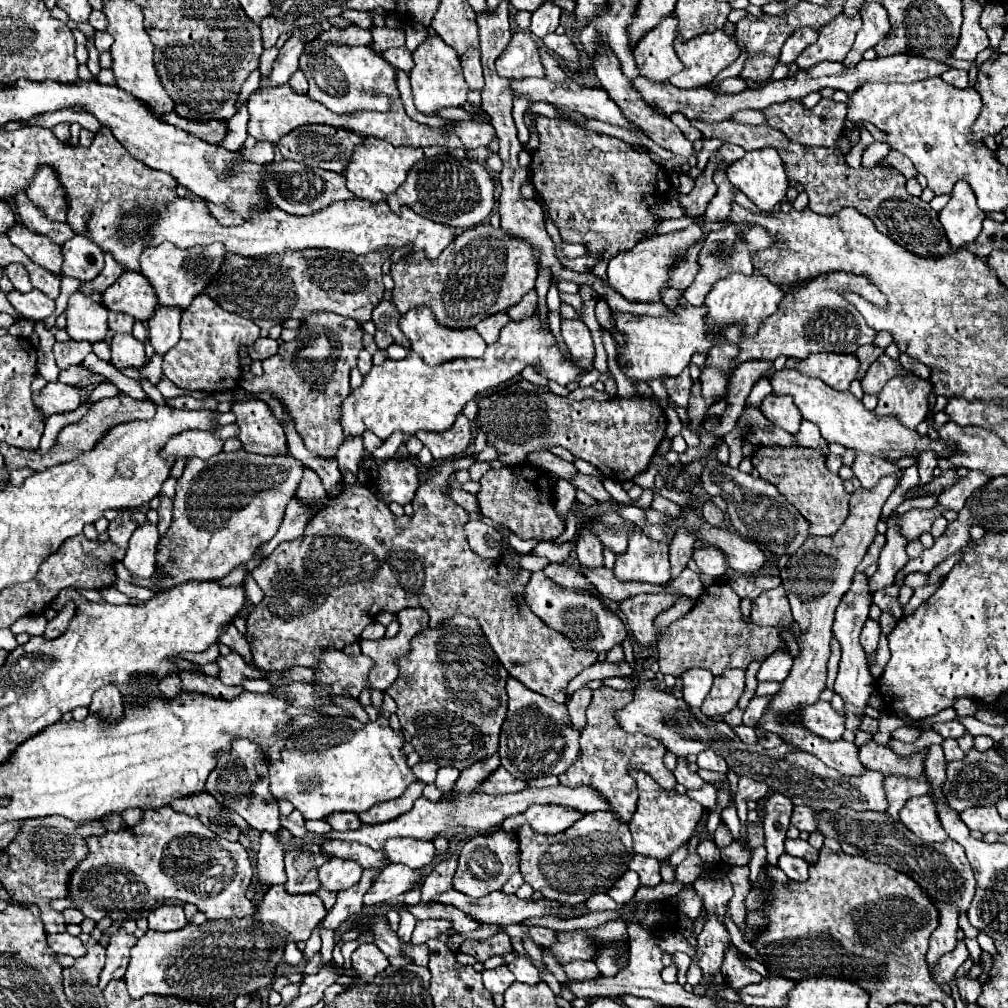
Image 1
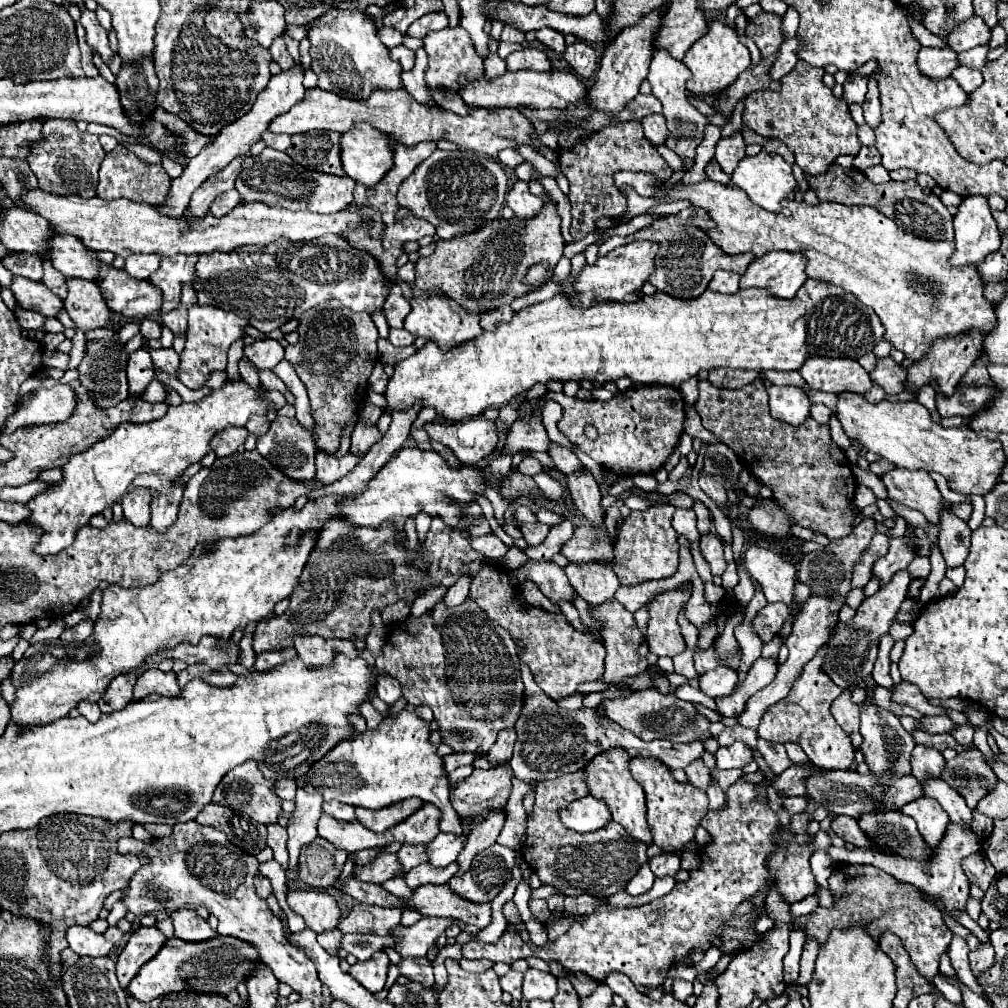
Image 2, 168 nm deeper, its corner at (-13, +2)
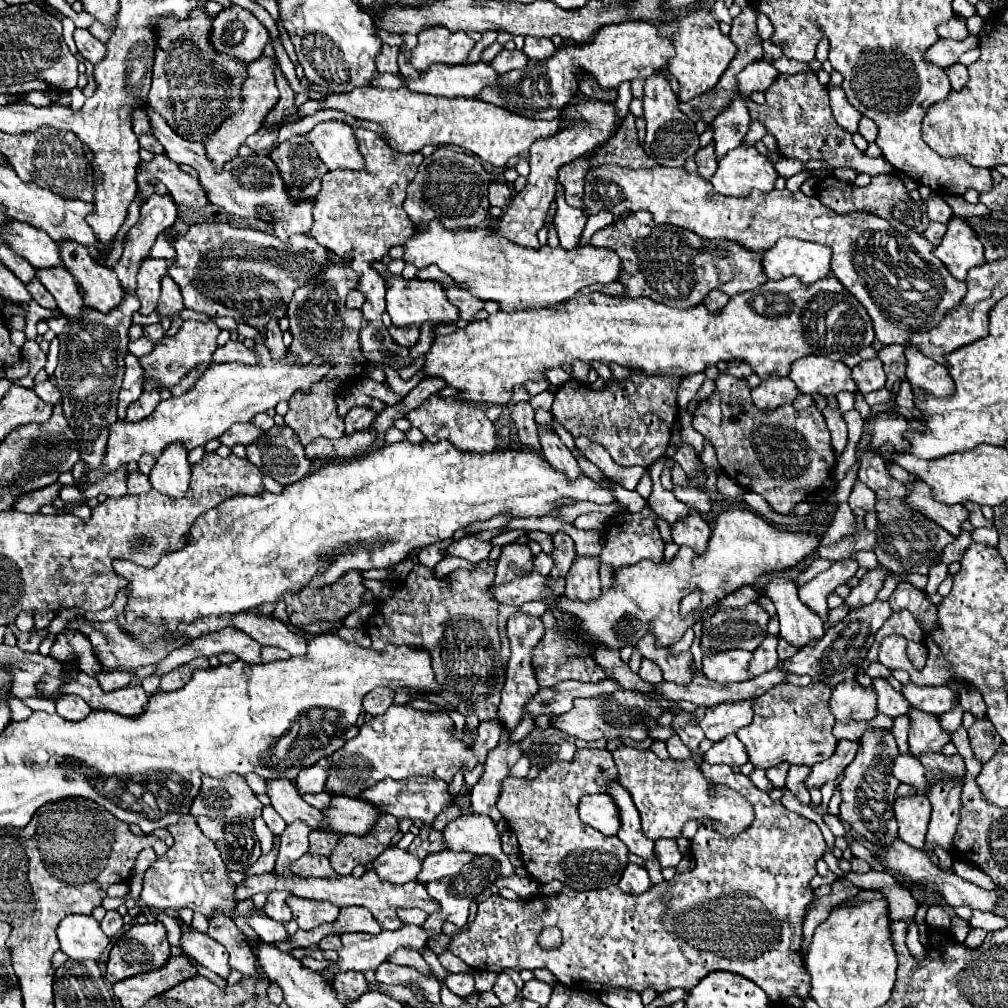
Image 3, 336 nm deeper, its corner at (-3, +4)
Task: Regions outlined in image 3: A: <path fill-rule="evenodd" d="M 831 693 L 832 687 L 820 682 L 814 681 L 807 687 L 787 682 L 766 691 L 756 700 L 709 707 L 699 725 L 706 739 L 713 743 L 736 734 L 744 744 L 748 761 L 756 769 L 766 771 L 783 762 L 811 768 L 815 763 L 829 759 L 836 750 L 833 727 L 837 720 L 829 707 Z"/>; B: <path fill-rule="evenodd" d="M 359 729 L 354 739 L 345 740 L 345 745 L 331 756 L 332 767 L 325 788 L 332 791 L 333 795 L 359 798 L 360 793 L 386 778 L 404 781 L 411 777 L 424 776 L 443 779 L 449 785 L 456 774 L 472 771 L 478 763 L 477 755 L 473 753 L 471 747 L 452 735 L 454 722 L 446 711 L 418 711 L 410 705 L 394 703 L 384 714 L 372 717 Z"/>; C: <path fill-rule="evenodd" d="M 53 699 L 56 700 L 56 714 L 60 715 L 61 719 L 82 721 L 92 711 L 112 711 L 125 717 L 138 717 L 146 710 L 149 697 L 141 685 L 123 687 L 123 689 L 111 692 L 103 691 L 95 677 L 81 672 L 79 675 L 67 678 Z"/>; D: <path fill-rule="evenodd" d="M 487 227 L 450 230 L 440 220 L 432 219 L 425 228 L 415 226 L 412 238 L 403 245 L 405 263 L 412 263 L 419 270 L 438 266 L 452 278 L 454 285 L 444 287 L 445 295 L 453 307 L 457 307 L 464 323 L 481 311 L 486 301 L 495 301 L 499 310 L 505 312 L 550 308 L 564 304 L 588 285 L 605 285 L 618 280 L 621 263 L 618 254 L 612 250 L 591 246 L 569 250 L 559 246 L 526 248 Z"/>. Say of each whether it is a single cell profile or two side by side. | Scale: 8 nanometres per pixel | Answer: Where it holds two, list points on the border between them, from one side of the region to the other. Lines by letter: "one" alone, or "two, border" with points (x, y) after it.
A: two, border (754, 700), (751, 720), (734, 733)
B: one
C: two, border (56, 700), (63, 694), (76, 694), (92, 710)
D: two, border (454, 285), (467, 290), (475, 298), (479, 298), (483, 302)

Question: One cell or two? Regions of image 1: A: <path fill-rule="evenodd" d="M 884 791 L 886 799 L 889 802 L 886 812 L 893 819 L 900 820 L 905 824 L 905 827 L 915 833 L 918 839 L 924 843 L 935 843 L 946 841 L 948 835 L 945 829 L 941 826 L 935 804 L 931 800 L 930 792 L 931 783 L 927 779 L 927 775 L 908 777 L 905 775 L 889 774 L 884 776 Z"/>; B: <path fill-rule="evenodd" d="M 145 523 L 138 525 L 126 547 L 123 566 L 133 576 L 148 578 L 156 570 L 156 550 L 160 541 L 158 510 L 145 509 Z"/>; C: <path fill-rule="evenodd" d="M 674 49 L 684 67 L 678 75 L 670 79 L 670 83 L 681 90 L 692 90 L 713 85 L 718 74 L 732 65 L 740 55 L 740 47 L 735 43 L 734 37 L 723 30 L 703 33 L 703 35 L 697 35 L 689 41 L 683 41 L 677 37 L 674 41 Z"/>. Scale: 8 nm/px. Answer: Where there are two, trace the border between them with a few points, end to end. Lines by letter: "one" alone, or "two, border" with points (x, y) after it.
A: two, border (929, 794), (913, 795), (898, 812), (900, 819)
B: one
C: one

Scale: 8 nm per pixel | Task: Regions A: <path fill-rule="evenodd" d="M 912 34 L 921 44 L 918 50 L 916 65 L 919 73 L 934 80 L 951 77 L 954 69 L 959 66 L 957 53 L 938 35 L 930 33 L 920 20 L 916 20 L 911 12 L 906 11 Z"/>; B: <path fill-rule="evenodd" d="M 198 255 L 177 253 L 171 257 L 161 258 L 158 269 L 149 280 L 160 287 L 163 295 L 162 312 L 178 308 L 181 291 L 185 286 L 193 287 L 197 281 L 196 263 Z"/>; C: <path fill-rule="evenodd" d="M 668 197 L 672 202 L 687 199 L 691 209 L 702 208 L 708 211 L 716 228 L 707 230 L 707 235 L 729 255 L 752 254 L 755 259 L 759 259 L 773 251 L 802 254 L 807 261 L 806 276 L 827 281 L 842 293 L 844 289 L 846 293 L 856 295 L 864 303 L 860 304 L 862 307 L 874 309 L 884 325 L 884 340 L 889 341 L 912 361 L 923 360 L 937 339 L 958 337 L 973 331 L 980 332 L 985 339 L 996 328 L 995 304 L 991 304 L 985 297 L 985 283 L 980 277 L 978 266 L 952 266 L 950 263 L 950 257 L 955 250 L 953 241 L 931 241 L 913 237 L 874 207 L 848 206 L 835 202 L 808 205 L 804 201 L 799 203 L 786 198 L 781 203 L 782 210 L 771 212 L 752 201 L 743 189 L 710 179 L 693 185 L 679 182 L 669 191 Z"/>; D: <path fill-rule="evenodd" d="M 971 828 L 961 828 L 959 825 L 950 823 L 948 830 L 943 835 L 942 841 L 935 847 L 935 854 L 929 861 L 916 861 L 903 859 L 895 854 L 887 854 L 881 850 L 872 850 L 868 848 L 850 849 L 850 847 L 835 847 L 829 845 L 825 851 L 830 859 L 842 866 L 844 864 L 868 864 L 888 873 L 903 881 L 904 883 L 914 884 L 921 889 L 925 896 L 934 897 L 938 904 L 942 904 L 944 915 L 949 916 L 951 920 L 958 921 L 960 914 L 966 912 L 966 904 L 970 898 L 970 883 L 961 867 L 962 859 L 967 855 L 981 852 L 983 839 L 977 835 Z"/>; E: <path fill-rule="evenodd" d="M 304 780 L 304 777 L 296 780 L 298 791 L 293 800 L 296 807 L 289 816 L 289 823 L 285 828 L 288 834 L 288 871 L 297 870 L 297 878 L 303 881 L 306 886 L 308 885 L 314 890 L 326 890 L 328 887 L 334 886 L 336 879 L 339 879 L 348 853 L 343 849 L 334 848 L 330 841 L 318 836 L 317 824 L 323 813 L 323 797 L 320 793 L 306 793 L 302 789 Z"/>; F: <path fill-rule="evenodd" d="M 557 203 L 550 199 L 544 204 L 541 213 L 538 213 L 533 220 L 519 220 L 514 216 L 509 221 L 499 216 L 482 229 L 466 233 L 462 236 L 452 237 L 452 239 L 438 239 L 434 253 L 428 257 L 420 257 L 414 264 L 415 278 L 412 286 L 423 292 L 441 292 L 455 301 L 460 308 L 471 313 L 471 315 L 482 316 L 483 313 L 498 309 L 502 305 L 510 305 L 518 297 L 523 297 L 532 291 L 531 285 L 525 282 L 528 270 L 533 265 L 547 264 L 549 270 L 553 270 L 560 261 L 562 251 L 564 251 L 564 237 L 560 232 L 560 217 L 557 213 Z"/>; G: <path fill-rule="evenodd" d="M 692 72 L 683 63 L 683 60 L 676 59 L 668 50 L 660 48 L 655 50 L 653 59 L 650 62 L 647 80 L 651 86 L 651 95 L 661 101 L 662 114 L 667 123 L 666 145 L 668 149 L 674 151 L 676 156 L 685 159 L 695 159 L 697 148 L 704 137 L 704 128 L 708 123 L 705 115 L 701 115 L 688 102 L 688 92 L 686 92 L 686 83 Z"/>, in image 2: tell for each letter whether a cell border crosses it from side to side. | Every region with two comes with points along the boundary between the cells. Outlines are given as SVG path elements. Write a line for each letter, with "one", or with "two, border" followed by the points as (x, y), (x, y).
A: two, border (921, 46), (935, 46), (948, 46)
B: one
C: one
D: one
E: two, border (317, 836), (311, 841), (306, 842), (299, 850), (296, 863), (297, 869)
F: one
G: one

